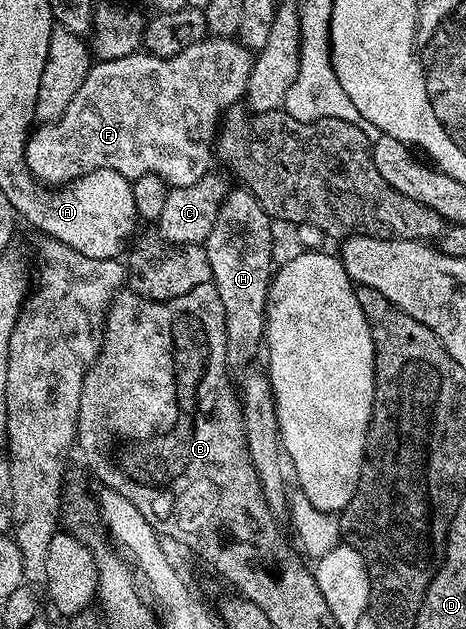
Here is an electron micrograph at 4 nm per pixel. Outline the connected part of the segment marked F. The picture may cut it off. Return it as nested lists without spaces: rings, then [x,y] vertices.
[[[209,35],[202,42],[198,42],[194,46],[190,46],[173,56],[153,56],[149,51],[141,50],[130,54],[126,58],[114,58],[113,60],[102,60],[93,63],[92,68],[88,71],[86,78],[82,82],[82,86],[78,86],[78,94],[74,94],[74,98],[70,98],[64,115],[57,118],[57,120],[41,123],[39,125],[40,129],[37,127],[29,135],[28,145],[24,151],[26,166],[32,171],[33,176],[45,186],[67,186],[80,176],[90,174],[99,168],[118,170],[118,174],[122,174],[130,181],[142,178],[152,172],[155,176],[161,176],[165,184],[173,188],[190,186],[191,183],[198,182],[213,171],[212,143],[216,140],[216,127],[221,127],[224,111],[228,107],[237,107],[245,99],[253,61],[253,53],[239,39],[231,36]]]

